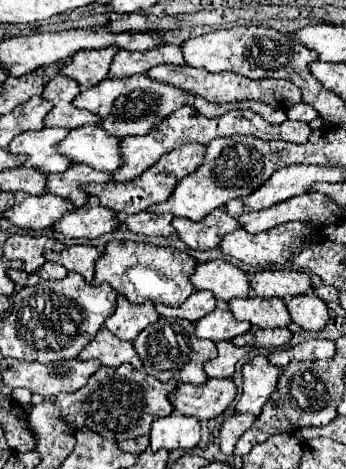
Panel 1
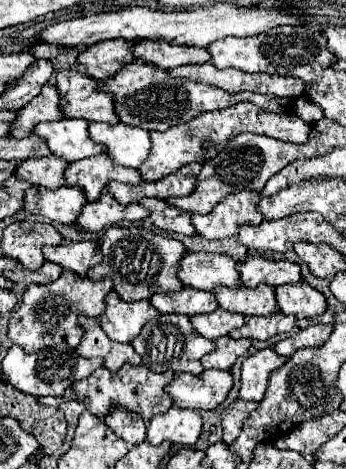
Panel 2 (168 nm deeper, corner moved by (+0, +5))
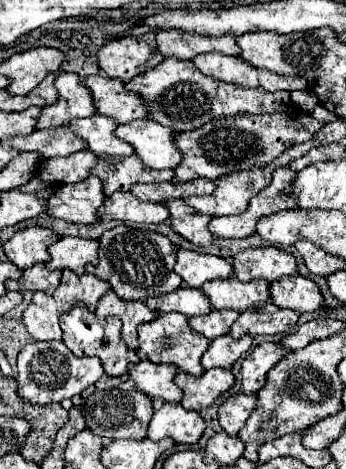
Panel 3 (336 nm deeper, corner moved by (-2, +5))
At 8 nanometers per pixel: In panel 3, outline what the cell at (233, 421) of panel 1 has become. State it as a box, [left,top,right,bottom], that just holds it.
[218,392,256,436]

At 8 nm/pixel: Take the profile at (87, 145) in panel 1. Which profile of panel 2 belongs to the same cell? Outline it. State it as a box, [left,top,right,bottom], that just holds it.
[90,122,152,168]

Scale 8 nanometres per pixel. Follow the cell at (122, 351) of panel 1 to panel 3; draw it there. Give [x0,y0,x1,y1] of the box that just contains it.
[60,302,138,376]

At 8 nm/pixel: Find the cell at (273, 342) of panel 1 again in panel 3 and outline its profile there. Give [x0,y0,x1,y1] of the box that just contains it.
[229,302,298,339]

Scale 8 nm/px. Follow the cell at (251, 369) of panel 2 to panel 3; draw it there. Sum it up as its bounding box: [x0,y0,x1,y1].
[242,342,286,394]

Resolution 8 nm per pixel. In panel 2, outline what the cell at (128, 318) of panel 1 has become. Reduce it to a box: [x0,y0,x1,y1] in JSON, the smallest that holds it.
[98,290,160,344]

